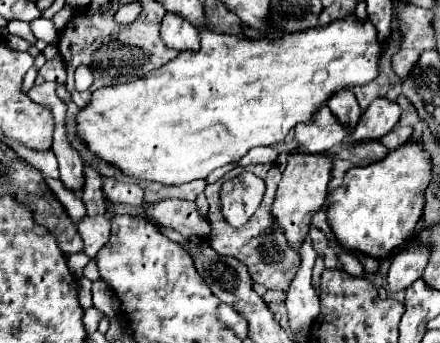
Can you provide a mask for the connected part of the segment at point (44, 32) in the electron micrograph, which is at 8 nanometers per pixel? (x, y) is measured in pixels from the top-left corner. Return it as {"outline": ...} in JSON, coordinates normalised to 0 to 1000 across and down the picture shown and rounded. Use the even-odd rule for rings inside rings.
{"outline":[[[102,55],[70,61],[70,85],[75,85],[84,114],[93,114],[102,125],[120,125],[120,114],[125,114],[125,73],[120,73],[120,61],[102,61]]]}

